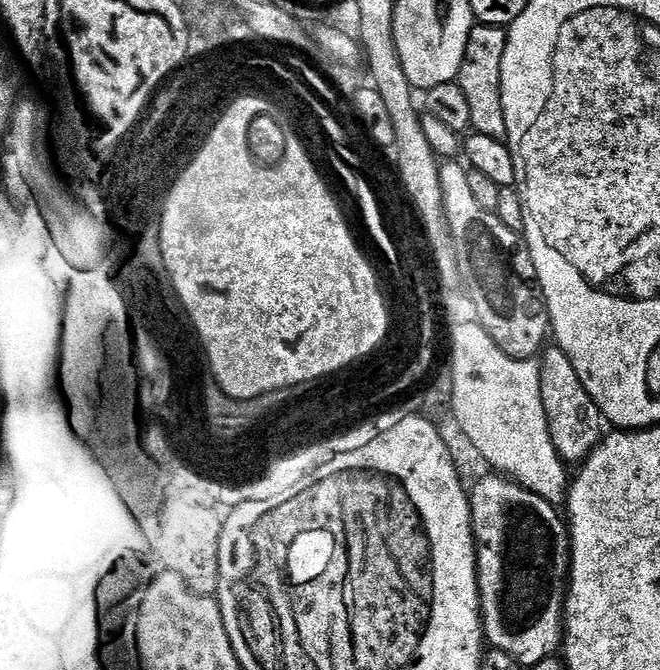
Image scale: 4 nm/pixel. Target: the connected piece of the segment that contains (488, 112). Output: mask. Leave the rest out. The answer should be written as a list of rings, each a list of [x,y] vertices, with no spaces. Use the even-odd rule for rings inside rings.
[[[473,25],[458,73],[458,86],[467,102],[473,131],[498,141],[505,141],[508,134],[502,115],[500,94],[501,62],[504,61],[507,42],[508,35],[505,29]]]

